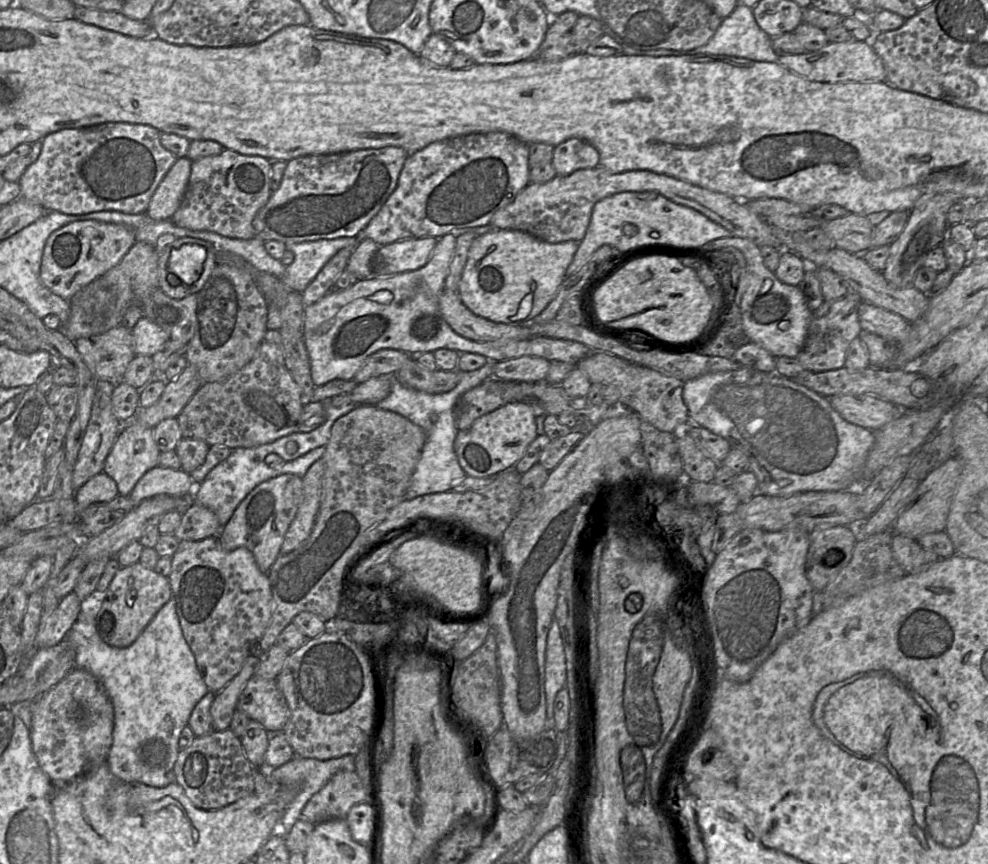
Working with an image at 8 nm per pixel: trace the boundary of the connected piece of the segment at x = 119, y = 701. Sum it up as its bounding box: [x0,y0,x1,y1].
[20,597,209,787]

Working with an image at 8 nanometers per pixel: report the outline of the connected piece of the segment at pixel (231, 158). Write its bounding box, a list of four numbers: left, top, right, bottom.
[172,149,272,238]

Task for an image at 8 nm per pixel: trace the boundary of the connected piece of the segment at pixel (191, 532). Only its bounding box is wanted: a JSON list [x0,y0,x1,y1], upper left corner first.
[173,503,222,541]

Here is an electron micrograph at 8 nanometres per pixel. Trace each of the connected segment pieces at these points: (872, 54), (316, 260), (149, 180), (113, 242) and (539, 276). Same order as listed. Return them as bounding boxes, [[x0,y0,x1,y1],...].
[[778,39,886,83],[281,237,356,293],[18,122,178,215],[40,220,136,301],[457,229,578,325]]

